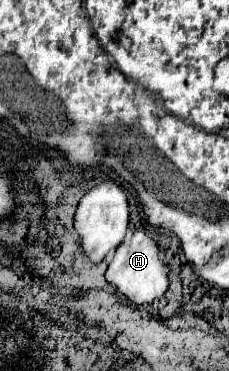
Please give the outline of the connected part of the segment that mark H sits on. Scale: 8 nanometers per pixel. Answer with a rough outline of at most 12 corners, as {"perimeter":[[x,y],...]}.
{"perimeter":[[146,228],[114,250],[106,280],[132,304],[168,288],[170,268]]}

